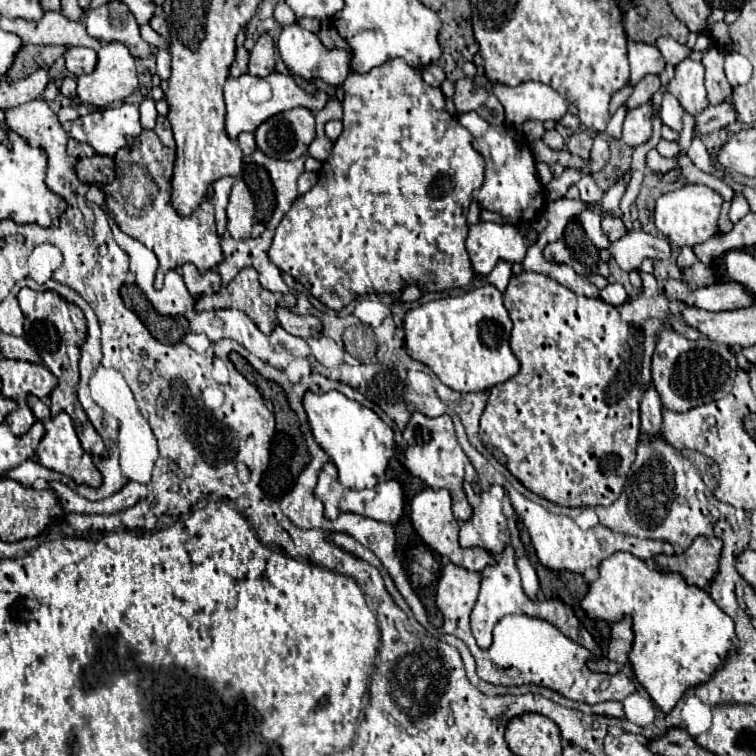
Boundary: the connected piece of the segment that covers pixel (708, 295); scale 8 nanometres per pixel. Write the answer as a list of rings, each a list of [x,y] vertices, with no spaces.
[[[735,281],[701,287],[701,289],[695,289],[693,295],[695,295],[695,303],[693,303],[695,307],[713,311],[713,313],[733,311],[745,305],[753,305],[753,297],[747,293],[747,289]]]

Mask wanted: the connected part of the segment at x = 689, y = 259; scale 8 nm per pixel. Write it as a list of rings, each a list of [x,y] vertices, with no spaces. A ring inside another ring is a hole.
[[[683,247],[683,249],[679,249],[677,265],[679,265],[681,269],[689,269],[689,267],[693,267],[697,261],[699,261],[699,259],[695,257],[695,253],[693,253],[691,247]]]

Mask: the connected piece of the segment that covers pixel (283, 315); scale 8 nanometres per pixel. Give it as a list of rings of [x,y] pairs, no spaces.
[[[277,307],[277,321],[287,333],[303,337],[303,339],[309,339],[309,337],[321,333],[321,321],[317,317],[313,317],[313,315],[295,315],[285,307]]]

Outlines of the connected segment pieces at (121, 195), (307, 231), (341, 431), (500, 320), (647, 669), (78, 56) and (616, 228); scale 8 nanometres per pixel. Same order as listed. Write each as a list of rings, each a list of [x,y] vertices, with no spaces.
[[[141,131],[141,137],[137,137],[139,145],[133,149],[119,149],[115,153],[115,173],[129,173],[129,161],[133,165],[141,165],[149,177],[141,177],[137,185],[115,185],[109,183],[103,187],[107,211],[117,221],[117,225],[137,241],[145,243],[149,249],[155,251],[159,259],[159,269],[155,277],[155,289],[161,289],[163,275],[171,269],[177,269],[179,265],[193,263],[201,273],[213,269],[221,263],[223,253],[219,245],[217,225],[215,225],[215,205],[211,201],[211,195],[207,195],[191,215],[183,217],[179,215],[171,205],[171,177],[173,177],[173,163],[175,163],[175,151],[165,147],[155,131]]]
[[[393,59],[381,67],[371,69],[369,73],[351,73],[345,79],[343,89],[345,89],[343,133],[335,141],[329,157],[323,161],[323,169],[319,173],[317,185],[309,193],[295,199],[293,207],[275,229],[273,245],[269,249],[269,259],[283,273],[289,273],[297,281],[301,281],[315,299],[319,299],[323,305],[335,311],[343,309],[355,297],[365,295],[365,293],[395,293],[409,285],[419,285],[423,291],[443,291],[443,289],[453,289],[453,287],[465,287],[473,279],[473,267],[465,249],[467,211],[473,199],[473,191],[483,185],[483,171],[485,171],[485,159],[473,149],[471,133],[453,115],[447,113],[445,97],[441,89],[427,85],[421,77],[421,71],[405,65],[405,61],[401,59]]]
[[[307,391],[303,397],[303,407],[307,411],[307,419],[311,425],[311,433],[315,441],[325,449],[325,453],[331,457],[335,467],[339,469],[339,481],[343,483],[345,489],[371,489],[377,485],[377,481],[385,475],[387,463],[395,453],[394,432],[373,409],[347,399],[339,391],[329,391],[329,393],[311,393]]]
[[[481,285],[475,291],[469,291],[459,297],[445,297],[423,303],[415,309],[409,309],[403,319],[405,329],[405,349],[407,353],[425,363],[447,387],[467,393],[467,391],[487,391],[497,383],[503,383],[517,375],[519,361],[515,359],[509,347],[511,335],[511,319],[503,305],[501,293],[493,285]]]
[[[625,551],[601,561],[599,579],[589,585],[581,607],[589,617],[609,623],[631,615],[635,635],[629,651],[631,669],[665,713],[675,707],[689,687],[711,679],[729,649],[737,647],[733,619],[715,605],[707,591],[689,585],[679,573],[651,569],[643,559]]]
[[[69,47],[65,53],[65,63],[69,73],[73,73],[75,77],[81,77],[95,69],[97,53],[87,47]]]
[[[605,215],[601,221],[601,227],[603,227],[603,233],[609,237],[609,241],[617,241],[627,233],[623,227],[623,221],[613,215]]]

